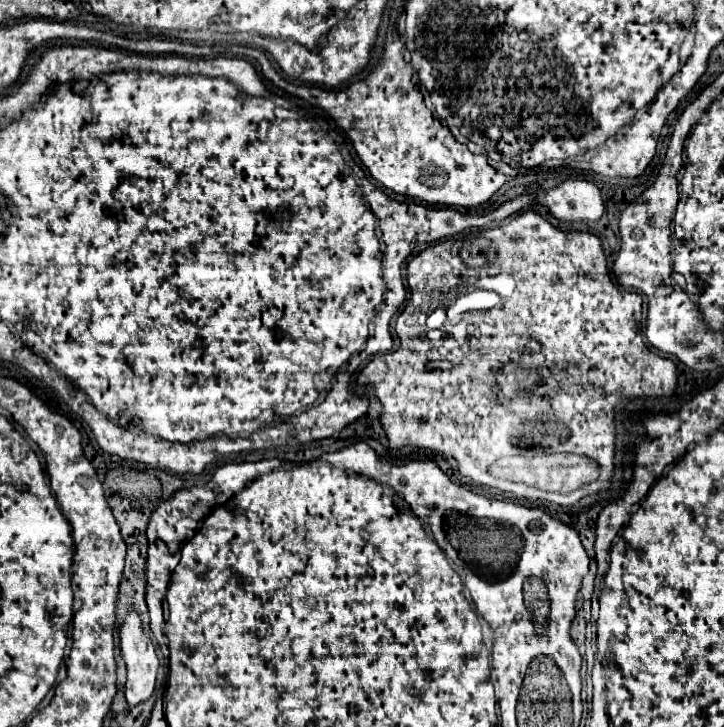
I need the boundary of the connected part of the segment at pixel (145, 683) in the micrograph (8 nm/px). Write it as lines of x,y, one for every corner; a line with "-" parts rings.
130,611
124,619
124,625
120,627
120,647
128,667
126,701
130,705
138,705
154,691
158,657
152,641
146,639
140,627
140,617
136,611

